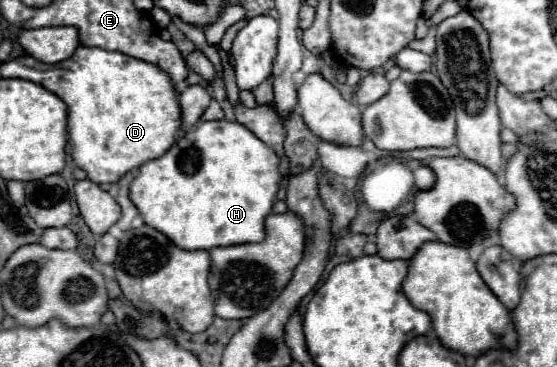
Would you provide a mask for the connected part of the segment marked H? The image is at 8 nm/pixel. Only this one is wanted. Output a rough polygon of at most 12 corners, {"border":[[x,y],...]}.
{"border":[[244,124],[192,126],[130,198],[182,250],[262,242],[280,174]]}

